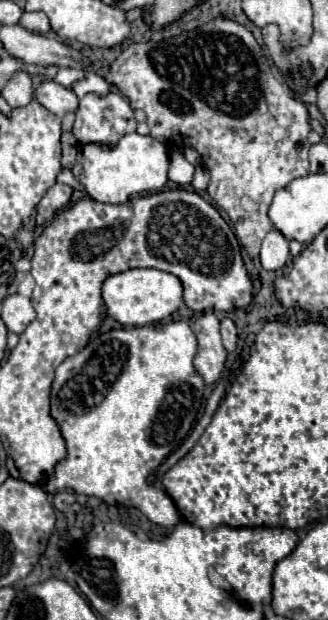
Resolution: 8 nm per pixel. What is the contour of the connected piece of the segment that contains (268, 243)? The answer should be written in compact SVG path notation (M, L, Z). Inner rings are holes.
M270 230L260 248L260 264L266 270L280 270L286 264L288 256L288 240L278 230Z

